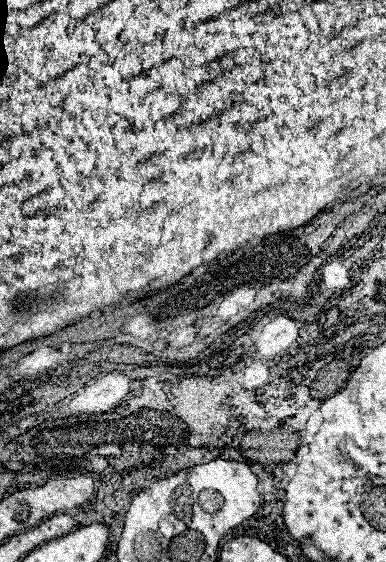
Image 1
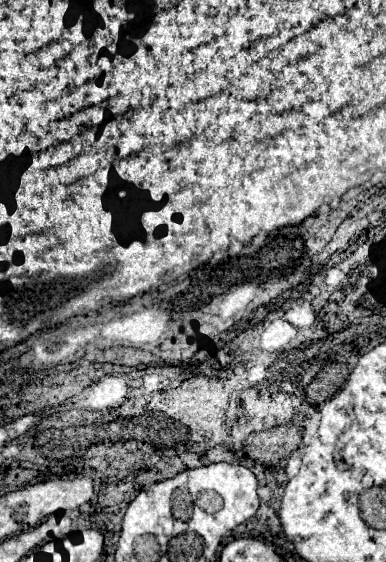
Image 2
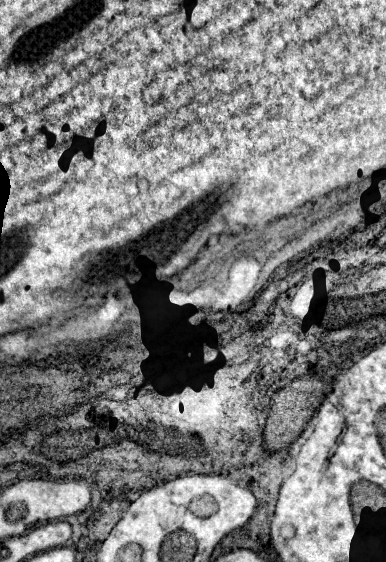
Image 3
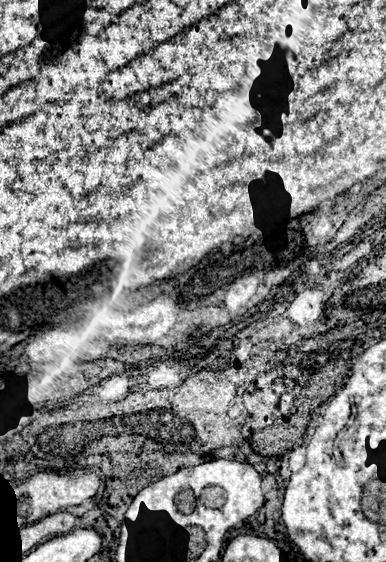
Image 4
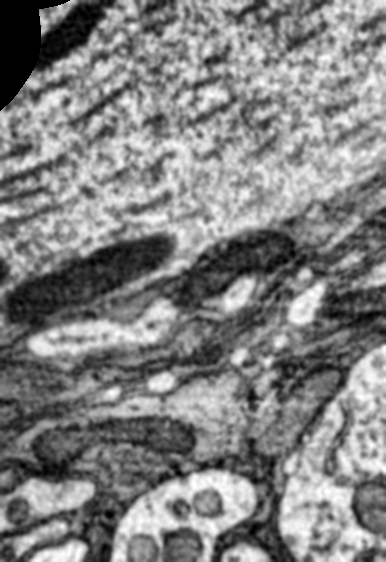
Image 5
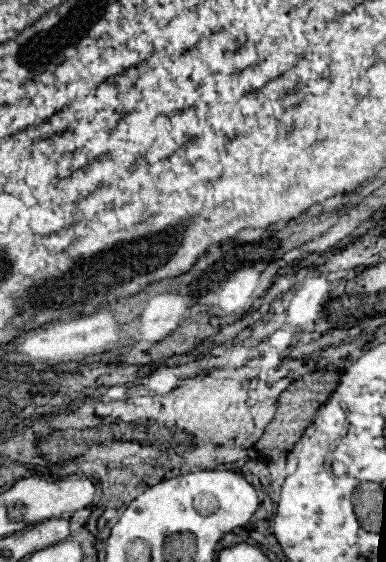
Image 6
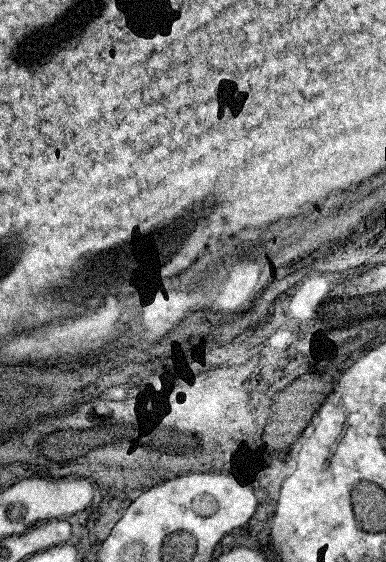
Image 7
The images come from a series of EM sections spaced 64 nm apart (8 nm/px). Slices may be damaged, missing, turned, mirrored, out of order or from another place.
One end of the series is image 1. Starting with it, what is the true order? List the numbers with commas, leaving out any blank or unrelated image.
1, 2, 4, 5, 6, 7, 3

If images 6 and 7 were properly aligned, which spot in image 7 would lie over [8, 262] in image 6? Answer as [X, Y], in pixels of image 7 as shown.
[8, 262]

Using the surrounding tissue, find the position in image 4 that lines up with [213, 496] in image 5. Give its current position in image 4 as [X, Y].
[217, 491]

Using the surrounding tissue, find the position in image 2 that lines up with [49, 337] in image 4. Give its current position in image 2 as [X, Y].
[53, 331]

